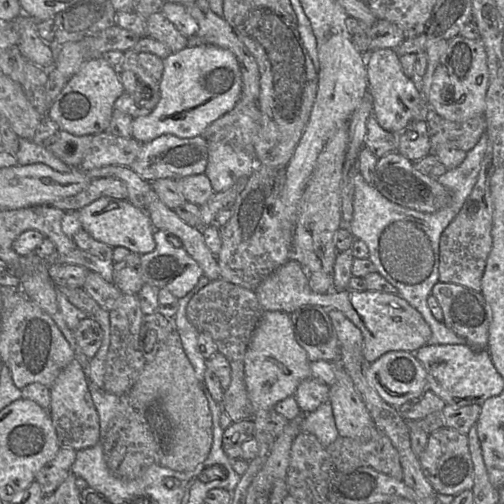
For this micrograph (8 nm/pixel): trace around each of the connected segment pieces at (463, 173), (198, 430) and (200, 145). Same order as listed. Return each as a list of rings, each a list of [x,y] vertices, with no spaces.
[[[485,131],[478,143],[467,152],[463,162],[456,168],[438,176],[437,181],[452,195],[451,203],[445,208],[426,213],[396,204],[387,199],[375,186],[365,182],[357,170],[354,176],[353,218],[345,225],[355,239],[363,241],[369,251],[369,260],[376,272],[397,289],[397,294],[415,308],[429,325],[431,336],[428,345],[466,344],[466,341],[436,320],[427,305],[433,286],[439,281],[439,242],[444,229],[459,212],[473,189],[479,174],[480,164],[488,146]]]
[[[175,326],[154,358],[146,361],[127,396],[135,408],[148,408],[156,402],[162,407],[168,420],[169,433],[164,452],[158,462],[161,466],[177,471],[192,471],[205,461],[213,441],[212,414]]]
[[[172,134],[161,135],[142,144],[141,151],[130,167],[148,182],[160,178],[179,179],[187,176],[205,174],[210,143],[201,135],[193,138],[180,138]]]

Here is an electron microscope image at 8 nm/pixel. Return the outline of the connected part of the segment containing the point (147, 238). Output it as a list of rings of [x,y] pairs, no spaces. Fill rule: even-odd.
[[[103,196],[76,212],[82,229],[99,242],[112,248],[122,246],[139,255],[147,254],[155,249],[154,226],[149,214],[146,209],[133,206],[128,199]]]

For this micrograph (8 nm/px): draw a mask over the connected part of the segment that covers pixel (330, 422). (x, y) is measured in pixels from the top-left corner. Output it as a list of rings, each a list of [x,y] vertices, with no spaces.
[[[324,402],[315,411],[304,413],[300,430],[313,434],[325,447],[333,443],[340,435],[335,425],[331,404]]]

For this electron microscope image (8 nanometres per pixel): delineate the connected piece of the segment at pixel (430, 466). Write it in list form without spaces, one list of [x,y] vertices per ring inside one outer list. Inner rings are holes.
[[[440,428],[429,435],[427,444],[419,456],[422,472],[435,494],[457,495],[473,486],[473,463],[467,435],[450,428]]]

